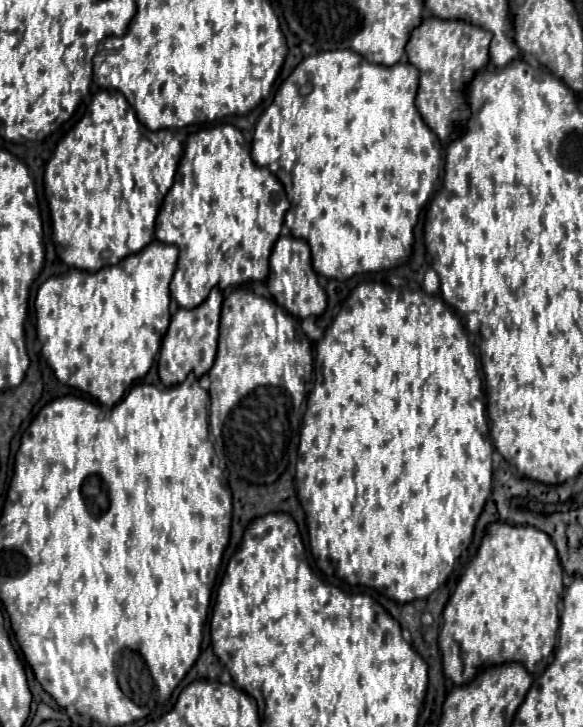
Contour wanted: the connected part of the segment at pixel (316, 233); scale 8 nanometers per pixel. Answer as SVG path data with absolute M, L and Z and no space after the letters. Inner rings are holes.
M328 50L328 52L318 52L314 56L304 58L292 70L292 74L278 86L272 104L260 114L260 118L254 126L254 138L252 138L252 148L250 148L252 158L258 166L270 168L270 172L274 172L276 178L284 184L284 188L288 192L288 200L290 200L290 208L285 214L284 224L290 228L292 236L304 238L310 244L312 266L318 274L322 274L326 278L348 280L360 272L378 272L378 270L392 268L392 266L406 262L406 258L412 250L412 240L414 240L412 230L418 222L418 214L428 204L430 196L434 194L434 190L438 186L440 148L442 148L436 134L426 126L426 122L422 120L422 116L416 110L416 104L414 104L416 90L418 90L418 68L410 66L410 62L398 62L388 68L382 64L370 64L360 54L354 54L352 50ZM348 214L358 214L358 234L356 234L356 218L352 218L354 222L350 224L350 236L348 236L348 232L342 234L340 228L346 226L344 220L348 222Z

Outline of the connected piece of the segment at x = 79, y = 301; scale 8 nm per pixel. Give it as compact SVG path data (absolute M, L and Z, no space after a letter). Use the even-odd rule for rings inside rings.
M152 240L136 254L122 258L114 266L104 266L98 272L68 270L64 276L48 278L36 294L36 334L42 344L42 356L54 370L56 378L72 388L86 392L104 406L114 406L126 390L142 378L160 348L160 340L170 324L170 280L176 270L178 248Z

